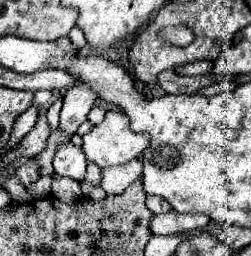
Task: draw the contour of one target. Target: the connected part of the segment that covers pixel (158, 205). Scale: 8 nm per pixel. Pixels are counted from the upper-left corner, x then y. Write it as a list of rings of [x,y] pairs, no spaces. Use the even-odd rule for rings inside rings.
[[[152,195],[146,199],[146,207],[148,207],[154,215],[172,211],[172,207],[170,207],[170,203],[166,203],[166,199],[162,199],[162,197],[152,197]]]

